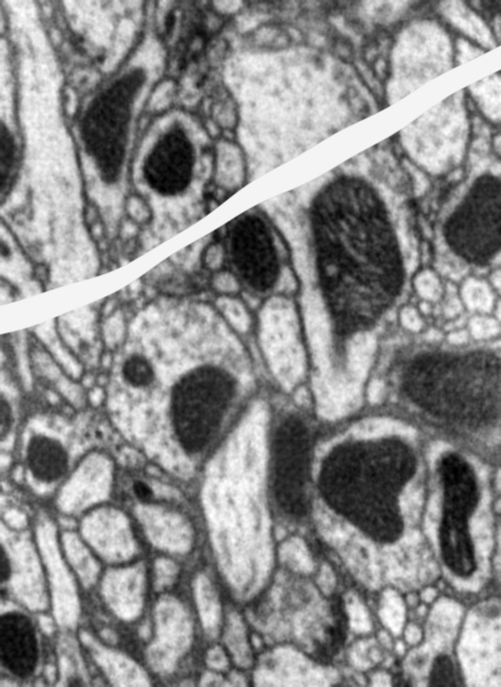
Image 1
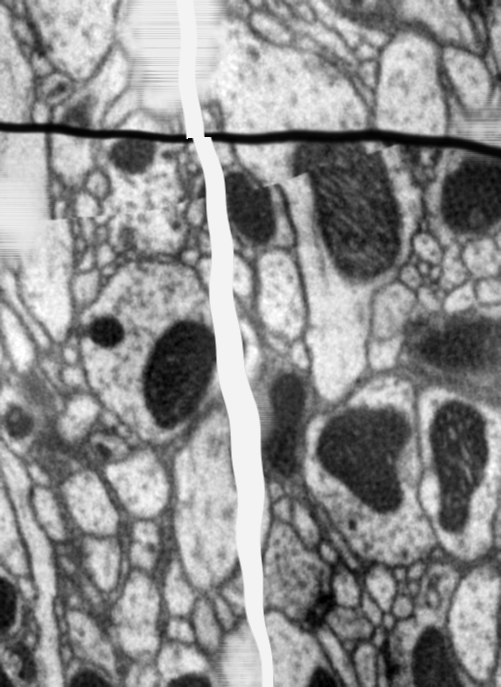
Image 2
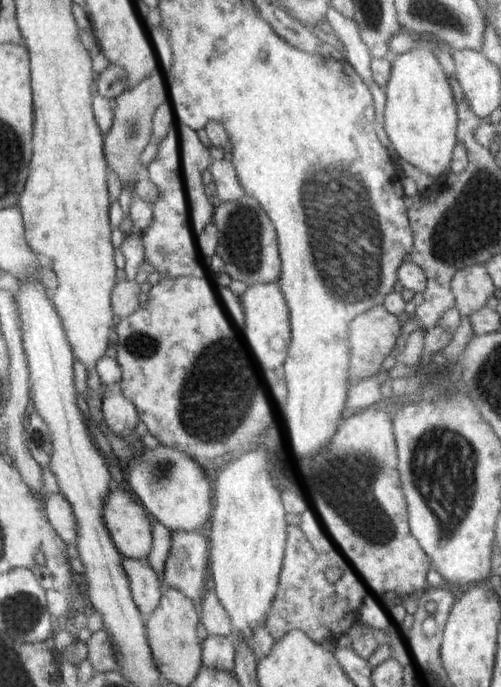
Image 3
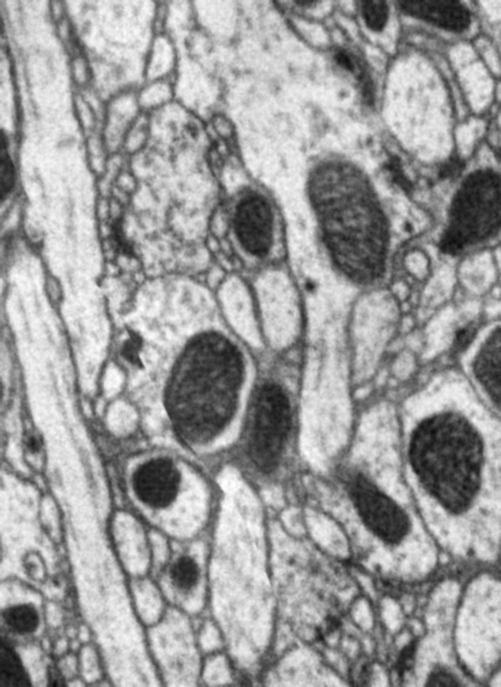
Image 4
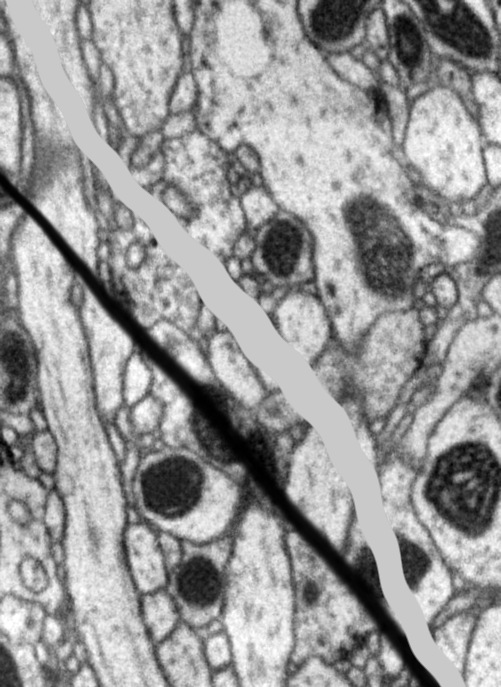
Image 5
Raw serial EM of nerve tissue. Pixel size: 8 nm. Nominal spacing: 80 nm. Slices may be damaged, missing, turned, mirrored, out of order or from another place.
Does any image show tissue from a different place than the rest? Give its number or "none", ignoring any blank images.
none

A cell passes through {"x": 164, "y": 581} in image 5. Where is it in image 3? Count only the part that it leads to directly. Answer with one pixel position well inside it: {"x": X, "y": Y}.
{"x": 129, "y": 527}

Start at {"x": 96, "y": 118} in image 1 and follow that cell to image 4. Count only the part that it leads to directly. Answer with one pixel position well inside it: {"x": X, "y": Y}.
{"x": 124, "y": 112}

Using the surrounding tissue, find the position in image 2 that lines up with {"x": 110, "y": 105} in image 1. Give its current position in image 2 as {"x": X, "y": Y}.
{"x": 76, "y": 113}

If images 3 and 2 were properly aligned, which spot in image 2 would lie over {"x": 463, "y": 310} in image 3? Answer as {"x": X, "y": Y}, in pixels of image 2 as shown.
{"x": 476, "y": 281}

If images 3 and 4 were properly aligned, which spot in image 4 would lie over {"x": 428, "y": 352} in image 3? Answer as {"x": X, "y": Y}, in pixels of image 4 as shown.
{"x": 434, "y": 341}

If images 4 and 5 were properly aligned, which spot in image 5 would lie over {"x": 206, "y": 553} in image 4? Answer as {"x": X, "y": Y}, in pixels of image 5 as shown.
{"x": 221, "y": 558}

